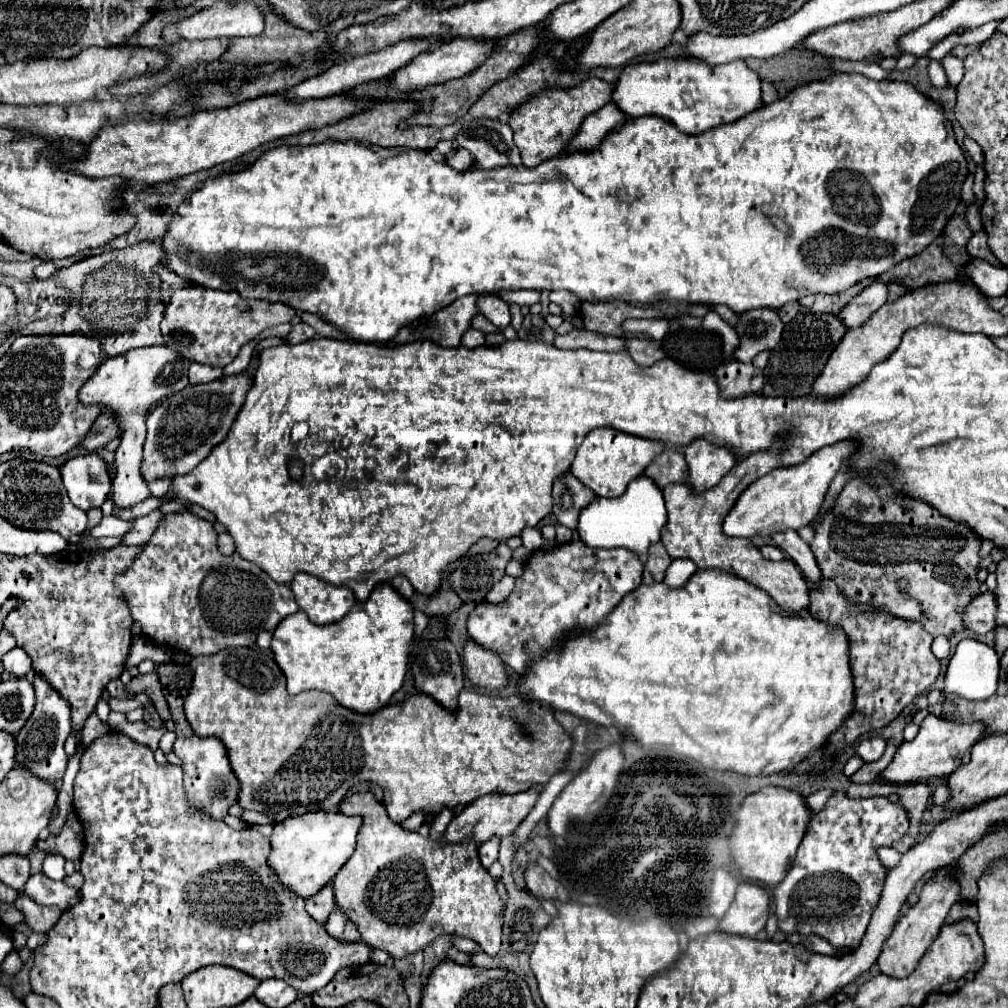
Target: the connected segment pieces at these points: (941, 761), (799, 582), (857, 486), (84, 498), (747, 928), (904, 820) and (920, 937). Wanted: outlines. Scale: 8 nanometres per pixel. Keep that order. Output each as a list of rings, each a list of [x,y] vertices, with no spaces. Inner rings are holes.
[[[928,715],[920,723],[920,731],[912,741],[904,741],[892,763],[882,771],[882,779],[890,783],[908,783],[908,781],[926,781],[932,777],[950,777],[962,763],[964,753],[972,749],[986,733],[984,723],[956,723],[956,721],[944,721],[942,717]]]
[[[774,445],[768,451],[756,451],[750,457],[738,461],[732,471],[712,489],[702,491],[700,495],[692,495],[688,485],[668,485],[664,487],[666,511],[668,511],[668,525],[662,531],[662,545],[666,547],[672,559],[686,557],[696,563],[698,569],[722,569],[744,581],[760,587],[766,591],[782,609],[786,611],[802,611],[808,609],[808,591],[810,585],[798,571],[798,567],[788,561],[770,561],[762,557],[758,547],[754,547],[748,539],[742,537],[728,537],[722,531],[722,517],[734,507],[740,493],[758,477],[770,473],[772,469],[780,467],[782,459],[782,445]]]
[[[872,469],[854,475],[844,485],[832,509],[820,515],[820,521],[816,523],[816,537],[810,545],[816,563],[824,579],[838,583],[842,595],[852,599],[852,603],[870,605],[888,611],[890,615],[918,621],[932,637],[962,635],[966,631],[962,619],[964,607],[980,595],[978,565],[982,539],[970,527],[940,515],[932,505],[922,503],[922,499],[900,495],[894,483],[894,475],[884,469]]]
[[[88,453],[72,457],[60,467],[60,473],[68,497],[78,509],[88,511],[106,501],[110,493],[110,475],[100,455]]]
[[[742,881],[736,891],[736,899],[728,913],[720,921],[720,931],[754,937],[766,927],[770,915],[770,895],[760,885]]]
[[[836,791],[834,797],[826,803],[826,807],[814,815],[808,825],[808,831],[798,847],[794,863],[786,873],[784,881],[774,889],[778,927],[786,933],[818,933],[828,939],[832,945],[840,949],[856,949],[866,933],[872,911],[878,903],[878,897],[884,887],[886,867],[878,859],[880,847],[890,847],[894,839],[904,837],[910,823],[906,811],[892,803],[888,797],[868,797],[868,799],[852,799],[842,791]]]
[[[952,865],[934,871],[924,881],[918,903],[906,911],[906,915],[896,923],[892,935],[884,941],[880,957],[878,957],[878,967],[880,967],[880,971],[884,975],[890,975],[890,977],[906,977],[906,975],[910,975],[914,971],[918,959],[924,957],[928,947],[938,937],[950,907],[956,903],[956,899],[960,899],[960,887],[956,887],[954,879],[948,879],[948,871],[952,871]]]

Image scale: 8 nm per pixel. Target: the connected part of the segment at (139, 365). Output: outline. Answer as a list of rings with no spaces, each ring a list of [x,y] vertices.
[[[142,347],[106,359],[84,383],[84,387],[80,387],[78,399],[86,405],[104,407],[104,411],[108,411],[120,427],[120,445],[116,449],[116,477],[112,481],[112,499],[116,507],[132,507],[150,497],[150,489],[140,477],[142,445],[146,439],[146,415],[158,401],[188,385],[188,367],[190,361],[168,347]]]

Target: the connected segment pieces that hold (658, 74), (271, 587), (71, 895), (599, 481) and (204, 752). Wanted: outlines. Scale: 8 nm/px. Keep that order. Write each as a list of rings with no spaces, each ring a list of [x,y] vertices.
[[[660,59],[656,63],[628,65],[616,83],[612,99],[628,117],[660,115],[660,117],[676,123],[676,127],[686,135],[698,135],[712,127],[732,123],[762,107],[760,79],[752,69],[746,67],[744,61],[732,61],[732,63],[724,63],[724,65],[716,65],[716,67],[712,67],[708,63],[700,63],[696,59]]]
[[[190,511],[168,513],[162,517],[160,527],[152,533],[152,539],[144,545],[144,551],[136,555],[128,571],[120,571],[116,577],[116,589],[132,611],[134,623],[142,627],[142,635],[158,645],[188,651],[196,655],[212,655],[224,647],[252,647],[262,629],[274,631],[278,623],[296,613],[292,589],[270,579],[260,567],[240,559],[238,555],[224,557],[216,549],[216,531],[212,523],[196,517]]]
[[[44,873],[30,875],[24,893],[40,905],[56,905],[62,911],[80,900],[79,890],[64,885],[63,881],[48,879]]]
[[[596,429],[588,433],[578,447],[578,453],[572,461],[570,471],[586,485],[590,487],[598,497],[616,497],[622,495],[628,483],[644,473],[648,463],[656,459],[656,455],[664,453],[664,443],[652,441],[652,439],[640,439],[628,433],[620,433],[616,429]]]
[[[188,737],[188,739],[176,739],[174,753],[182,759],[184,769],[184,791],[188,799],[188,807],[200,811],[202,815],[208,815],[212,819],[224,819],[228,817],[228,809],[236,805],[240,783],[236,783],[236,775],[232,775],[232,767],[228,763],[228,753],[224,751],[224,745],[216,737]]]

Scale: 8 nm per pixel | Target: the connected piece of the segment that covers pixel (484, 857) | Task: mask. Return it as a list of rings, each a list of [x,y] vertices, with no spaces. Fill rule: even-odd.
[[[490,839],[488,843],[482,843],[482,845],[478,847],[480,861],[482,861],[482,865],[484,865],[486,869],[498,859],[498,847],[500,847],[500,839]]]

